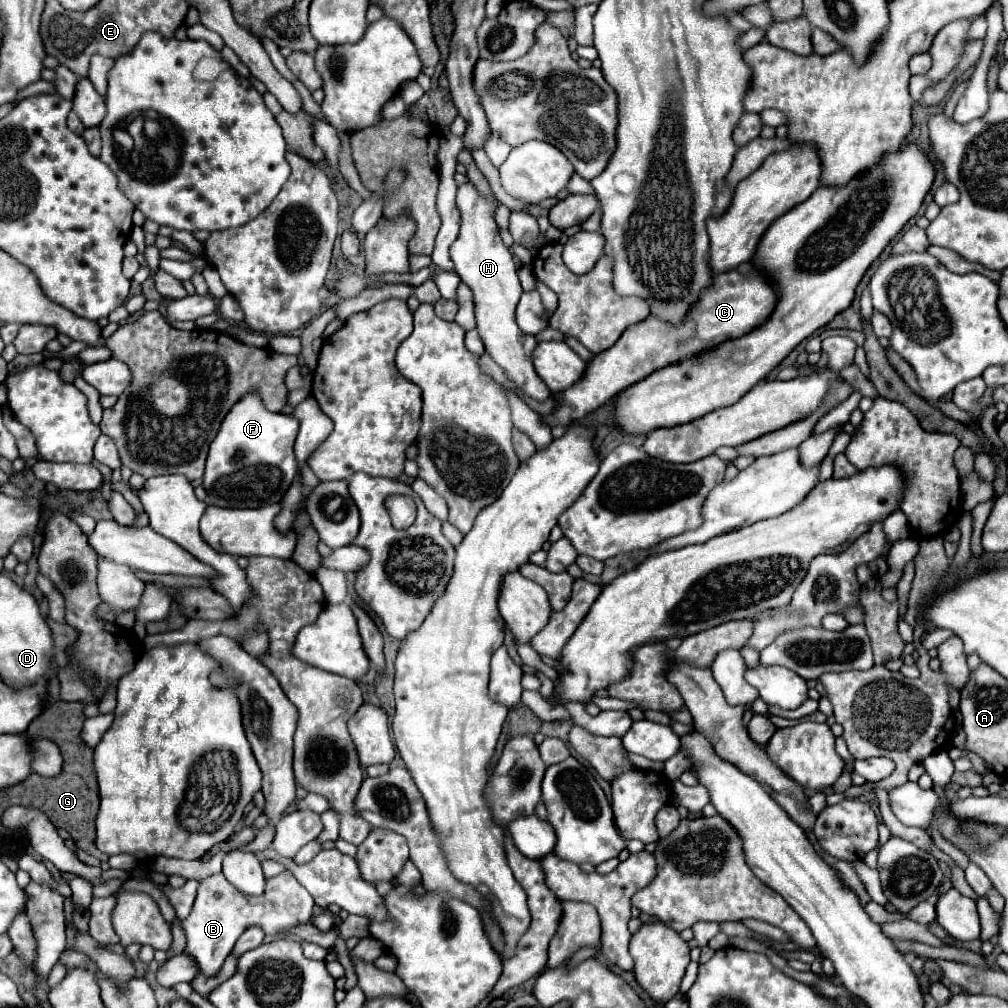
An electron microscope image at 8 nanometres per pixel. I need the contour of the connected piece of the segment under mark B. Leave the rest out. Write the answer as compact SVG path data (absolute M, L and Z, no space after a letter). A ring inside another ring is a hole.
M290 871L280 873L266 881L266 891L260 897L250 897L238 893L222 873L210 875L204 881L200 881L198 895L192 907L192 913L188 919L184 919L180 925L186 933L186 953L194 959L198 959L200 971L206 977L218 975L226 955L234 949L236 939L250 927L260 925L266 935L276 935L284 929L290 929L300 923L308 923L314 913L314 899L310 893L294 879Z

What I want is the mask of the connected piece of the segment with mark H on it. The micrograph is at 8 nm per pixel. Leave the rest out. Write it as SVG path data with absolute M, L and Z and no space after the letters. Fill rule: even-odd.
M464 183L458 187L456 195L456 205L462 213L462 225L460 225L460 235L456 243L450 247L450 257L456 265L456 273L462 277L462 281L472 289L474 295L474 315L478 323L478 333L480 339L486 347L486 353L498 363L508 379L524 391L524 395L536 399L536 401L546 401L552 393L542 383L542 379L536 375L534 365L532 365L532 351L538 345L534 335L526 335L520 331L514 319L514 311L522 293L518 275L516 275L516 265L512 259L512 253L500 239L498 225L494 221L494 209L498 205L496 199L488 201L478 195L472 183Z

